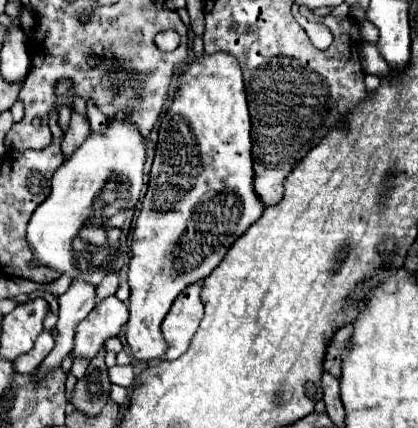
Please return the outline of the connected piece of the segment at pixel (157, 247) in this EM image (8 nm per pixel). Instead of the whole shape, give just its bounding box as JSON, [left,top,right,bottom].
[126,53,264,361]

